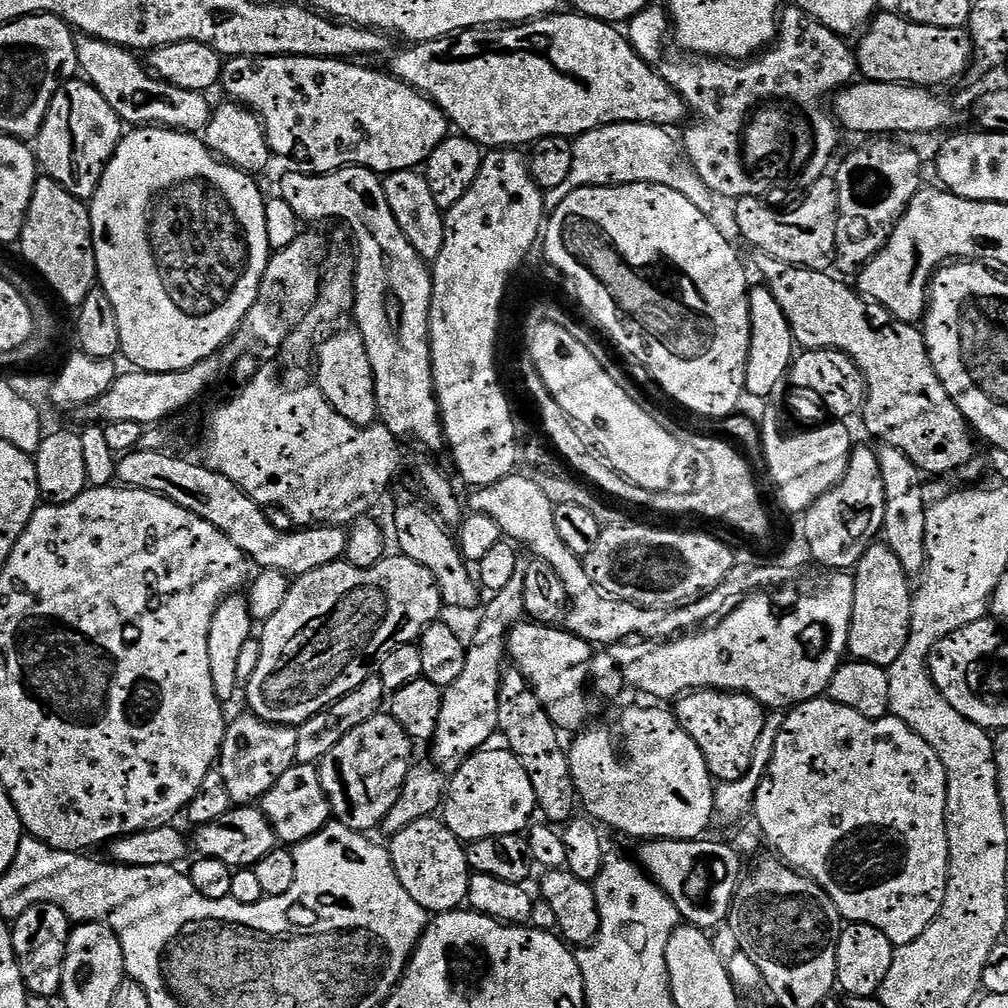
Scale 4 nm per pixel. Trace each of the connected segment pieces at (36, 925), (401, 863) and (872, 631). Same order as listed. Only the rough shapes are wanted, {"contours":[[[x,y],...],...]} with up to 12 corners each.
{"contours":[[[35,904],[11,925],[33,997],[60,990],[68,915]],[[443,819],[391,837],[406,894],[429,914],[467,901],[468,853]],[[884,542],[854,569],[847,655],[887,668],[910,634],[909,569]]]}

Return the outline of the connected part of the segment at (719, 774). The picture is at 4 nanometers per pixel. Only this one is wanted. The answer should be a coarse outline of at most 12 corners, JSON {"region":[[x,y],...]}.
{"region":[[697,690],[674,715],[717,781],[750,770],[766,709]]}

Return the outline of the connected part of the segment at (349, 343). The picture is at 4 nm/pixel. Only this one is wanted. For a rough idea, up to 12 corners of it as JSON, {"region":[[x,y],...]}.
{"region":[[355,327],[316,352],[314,383],[354,426],[378,420],[374,370]]}

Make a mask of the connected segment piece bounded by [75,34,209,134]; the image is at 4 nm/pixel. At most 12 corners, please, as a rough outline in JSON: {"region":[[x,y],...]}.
{"region":[[75,37],[79,71],[128,126],[203,133],[209,97],[131,48]]}

